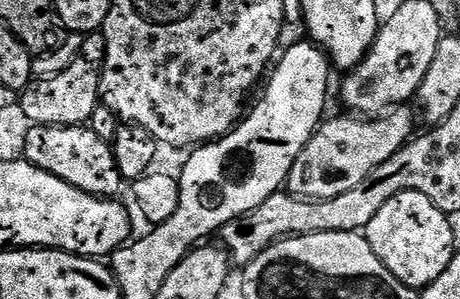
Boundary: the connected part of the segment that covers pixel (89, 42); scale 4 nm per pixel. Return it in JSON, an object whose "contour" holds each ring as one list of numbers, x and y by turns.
{"contour":[[102,31,90,33,84,39,81,50,65,70,56,76,36,79,21,93,21,107,32,124,51,126,86,125,101,104,99,83,105,62,105,38]]}

